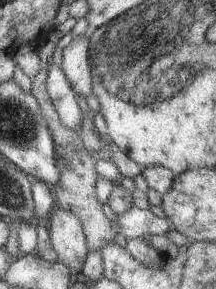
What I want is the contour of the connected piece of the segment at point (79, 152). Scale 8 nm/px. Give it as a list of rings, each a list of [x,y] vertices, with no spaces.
[[[68,17],[61,24],[54,26],[40,41],[38,74],[31,79],[30,91],[32,92],[32,96],[36,98],[36,102],[38,102],[38,108],[40,108],[42,118],[44,118],[44,122],[46,122],[50,134],[52,134],[54,148],[56,148],[56,166],[60,170],[60,178],[58,178],[58,182],[54,186],[49,186],[54,204],[76,215],[76,218],[80,220],[86,237],[87,249],[89,251],[96,250],[96,252],[101,252],[106,242],[112,243],[115,232],[111,228],[111,222],[102,213],[102,205],[96,199],[96,193],[94,192],[94,182],[96,182],[97,178],[94,166],[95,157],[84,148],[74,130],[68,130],[68,128],[64,128],[60,124],[60,120],[58,120],[56,111],[46,92],[46,70],[48,70],[48,66],[52,63],[52,52],[54,52],[58,40],[64,34],[70,32],[75,22],[75,18]]]

